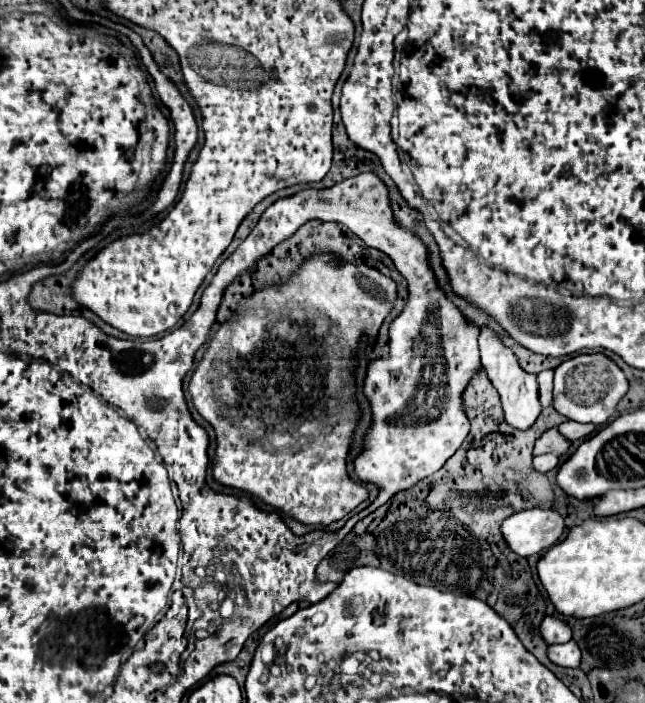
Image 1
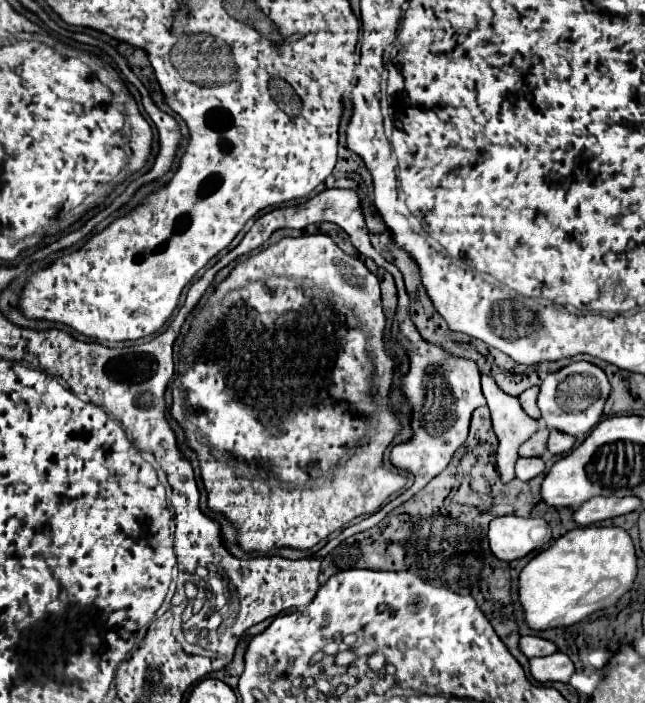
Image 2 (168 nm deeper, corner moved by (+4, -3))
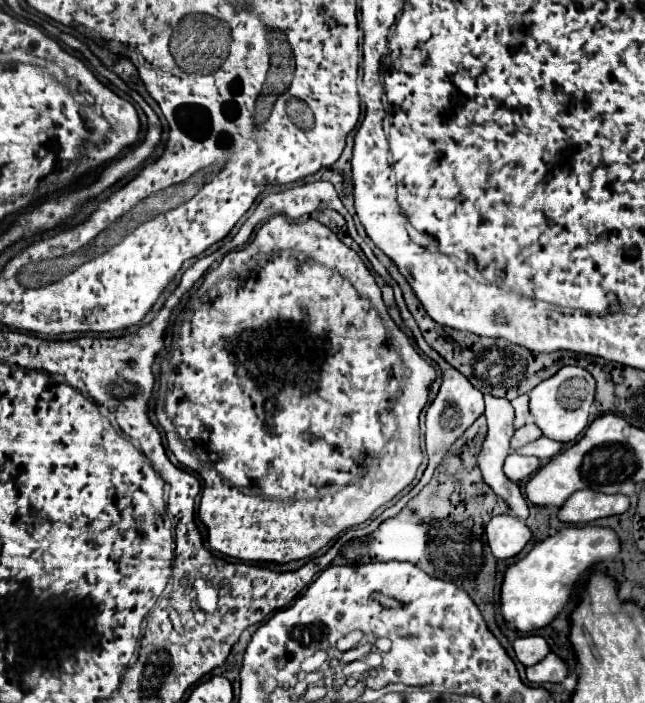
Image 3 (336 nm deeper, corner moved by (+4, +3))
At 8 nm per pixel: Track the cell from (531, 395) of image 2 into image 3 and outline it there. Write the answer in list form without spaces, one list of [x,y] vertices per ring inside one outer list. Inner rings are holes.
[[[523,394],[523,396],[519,396],[519,398],[515,398],[513,402],[513,408],[515,408],[515,428],[521,428],[527,420],[529,420],[529,398]]]

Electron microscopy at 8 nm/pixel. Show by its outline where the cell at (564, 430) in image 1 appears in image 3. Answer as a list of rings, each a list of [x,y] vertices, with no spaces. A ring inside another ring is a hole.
[[[541,436],[539,440],[535,440],[535,442],[527,444],[527,446],[523,446],[517,454],[535,456],[535,458],[539,458],[539,460],[551,460],[553,456],[557,456],[557,454],[561,452],[561,448],[563,448],[563,444],[559,444],[559,442],[555,442],[555,440],[549,440],[549,438],[545,438],[545,436]]]

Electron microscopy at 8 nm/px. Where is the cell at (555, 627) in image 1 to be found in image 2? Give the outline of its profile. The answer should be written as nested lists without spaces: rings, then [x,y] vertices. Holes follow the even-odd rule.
[[[523,636],[519,640],[519,646],[521,646],[521,650],[527,658],[549,656],[557,650],[557,646],[551,640],[545,640],[545,638],[539,638],[539,636]]]

